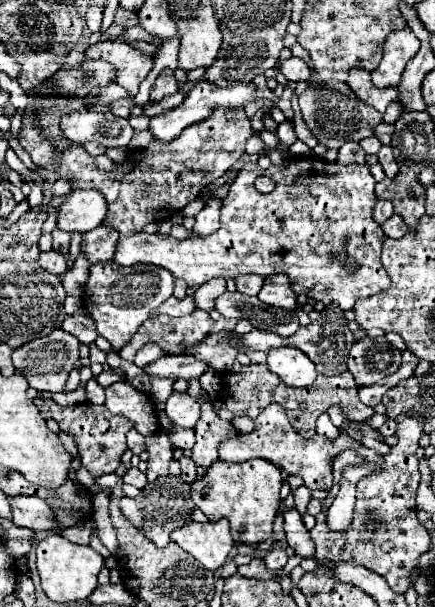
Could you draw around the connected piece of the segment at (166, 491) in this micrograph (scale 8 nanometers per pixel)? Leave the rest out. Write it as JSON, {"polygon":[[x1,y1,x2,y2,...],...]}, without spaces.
{"polygon":[[158,477,154,485,148,485,142,489,138,497,122,497,120,509,122,513,136,525,146,531,148,537,154,539,158,547,164,547,170,541,170,531,174,527,182,527,182,523,190,521,190,509,194,505,190,503,190,485,182,481,180,477]]}

